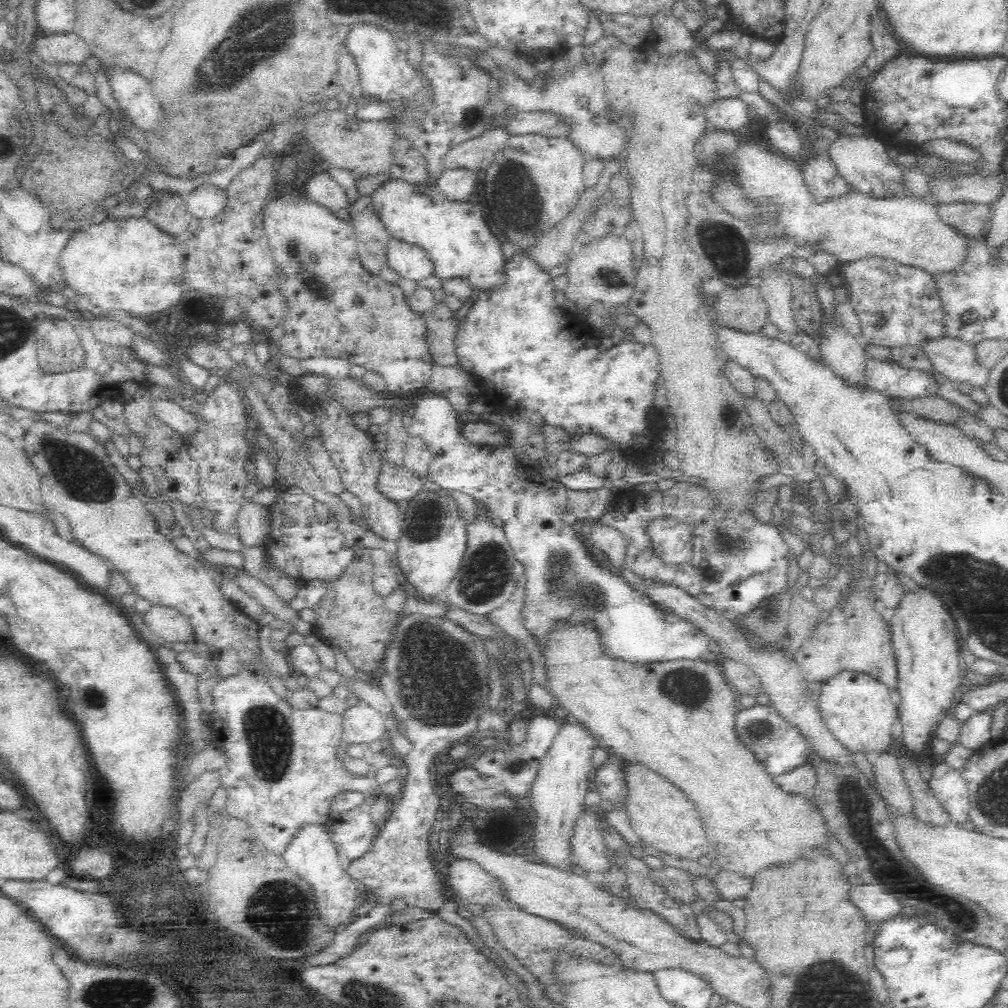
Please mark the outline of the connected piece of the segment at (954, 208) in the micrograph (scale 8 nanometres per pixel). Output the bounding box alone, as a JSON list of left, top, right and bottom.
[934,202,991,237]

